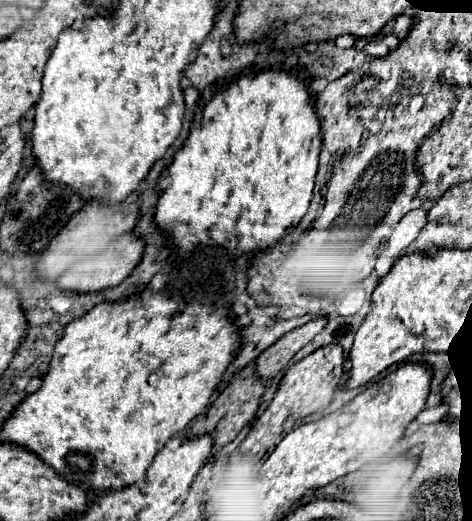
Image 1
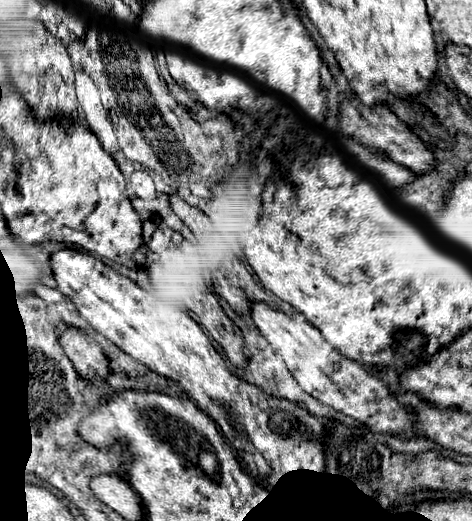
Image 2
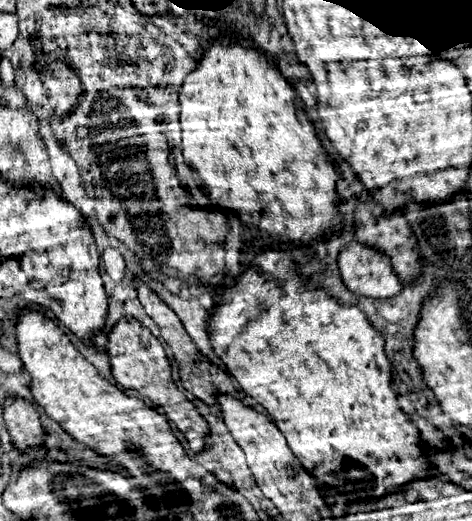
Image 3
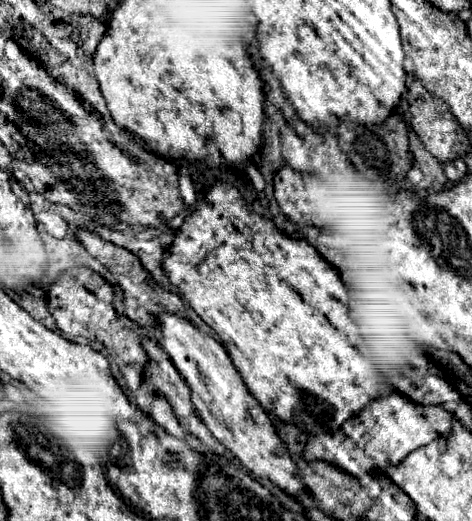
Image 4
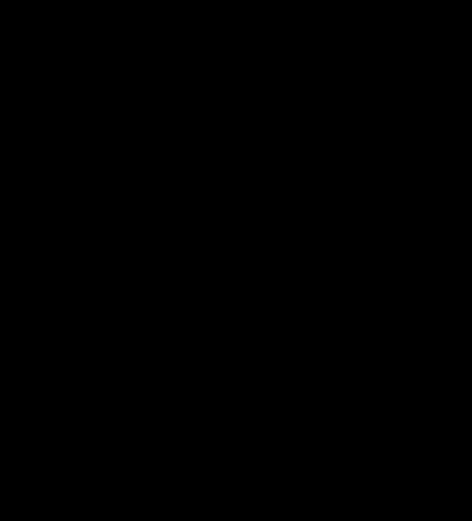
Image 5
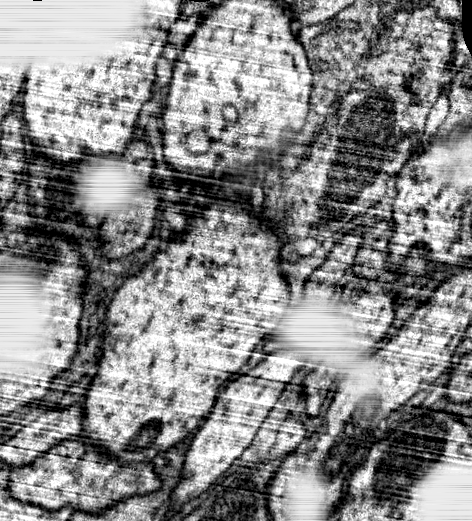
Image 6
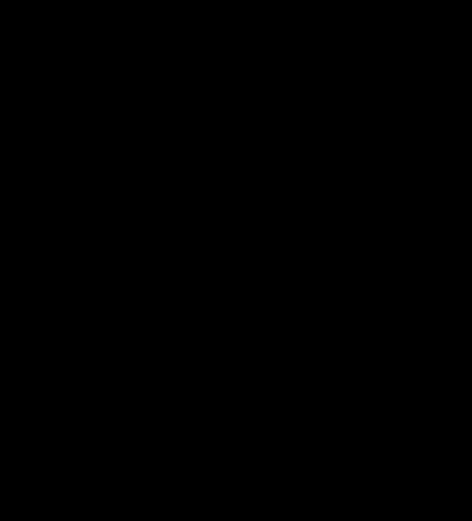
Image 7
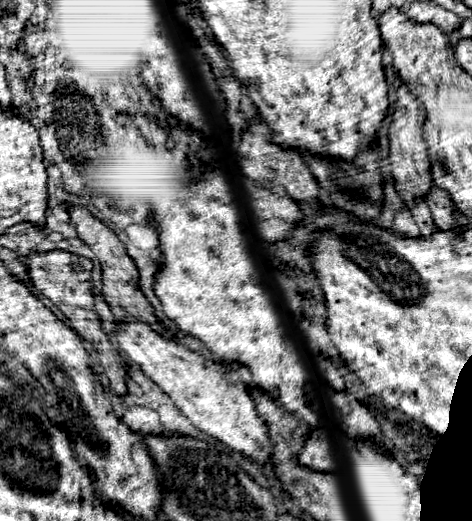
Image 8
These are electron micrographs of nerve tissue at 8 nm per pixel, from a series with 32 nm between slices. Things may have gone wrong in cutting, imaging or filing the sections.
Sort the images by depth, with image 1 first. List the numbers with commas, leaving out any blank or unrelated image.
1, 2, 3, 4, 6, 8

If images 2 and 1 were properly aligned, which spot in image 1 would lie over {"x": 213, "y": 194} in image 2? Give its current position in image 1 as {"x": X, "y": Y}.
{"x": 280, "y": 313}

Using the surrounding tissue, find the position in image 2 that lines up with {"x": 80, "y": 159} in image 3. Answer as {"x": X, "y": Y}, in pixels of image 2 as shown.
{"x": 95, "y": 80}

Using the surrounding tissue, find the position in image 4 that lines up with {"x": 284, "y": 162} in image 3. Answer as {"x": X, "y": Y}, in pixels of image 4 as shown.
{"x": 215, "y": 91}

